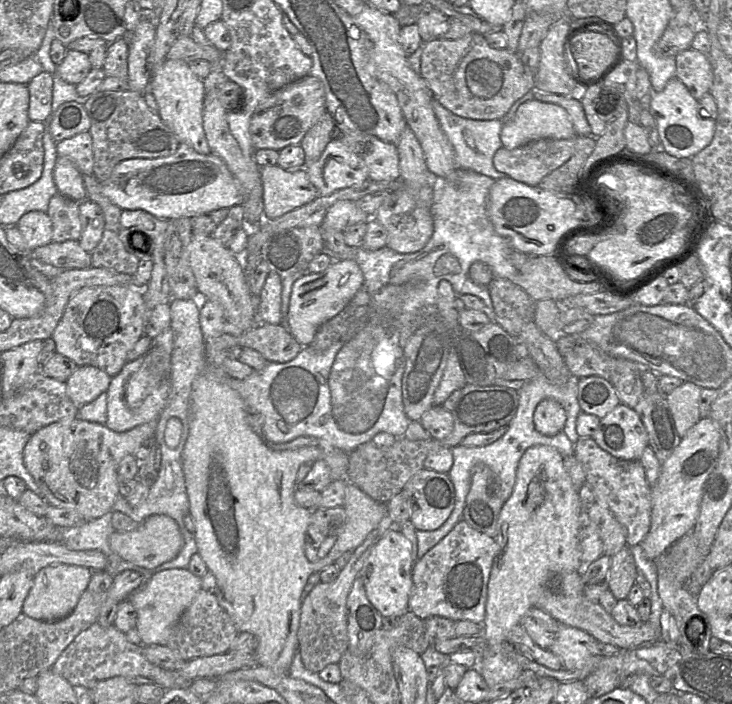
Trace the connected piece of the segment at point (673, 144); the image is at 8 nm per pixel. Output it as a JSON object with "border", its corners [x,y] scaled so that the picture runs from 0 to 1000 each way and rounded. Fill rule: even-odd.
{"border":[[[923,109],[903,131],[891,134],[887,153],[895,169],[904,210],[913,219],[925,224],[945,224],[971,203],[977,190],[977,169],[956,163],[954,142]]]}

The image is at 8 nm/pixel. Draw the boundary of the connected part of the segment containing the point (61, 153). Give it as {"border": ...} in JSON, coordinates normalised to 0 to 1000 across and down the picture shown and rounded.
{"border":[[[122,186],[79,202],[77,210],[79,223],[98,229],[112,247],[127,249],[128,216]]]}

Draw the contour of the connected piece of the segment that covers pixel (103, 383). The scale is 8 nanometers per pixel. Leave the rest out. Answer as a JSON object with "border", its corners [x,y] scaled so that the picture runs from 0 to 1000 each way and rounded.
{"border":[[[109,520],[93,537],[90,555],[97,570],[108,580],[128,570],[150,548],[152,536],[128,520]]]}

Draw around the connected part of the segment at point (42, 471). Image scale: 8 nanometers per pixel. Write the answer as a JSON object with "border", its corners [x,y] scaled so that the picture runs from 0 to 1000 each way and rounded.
{"border":[[[105,594],[71,601],[41,619],[33,636],[33,661],[52,692],[52,702],[68,719],[102,724],[116,740],[124,740],[153,727],[164,702],[161,662],[165,653],[183,646],[191,635],[205,632],[214,604],[216,597],[209,597],[160,615],[142,602]]]}

